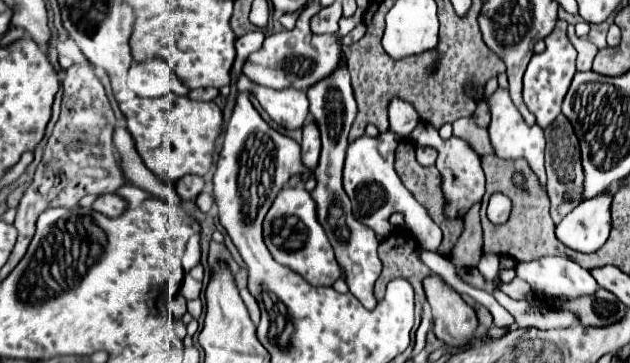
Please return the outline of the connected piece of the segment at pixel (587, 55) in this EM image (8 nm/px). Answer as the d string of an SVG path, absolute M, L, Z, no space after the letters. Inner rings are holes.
M573 26L567 28L567 34L571 36L571 42L573 42L573 46L575 46L577 54L579 54L579 56L577 56L577 70L591 70L591 62L593 62L593 58L595 58L595 54L597 54L597 46L591 44L589 40L577 38Z

